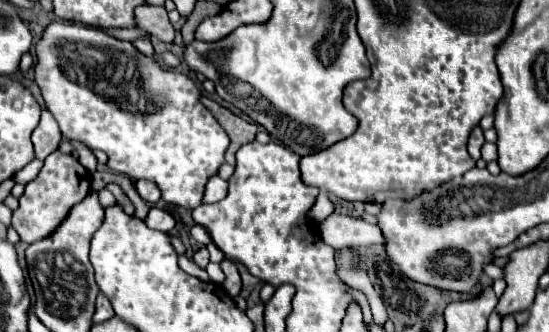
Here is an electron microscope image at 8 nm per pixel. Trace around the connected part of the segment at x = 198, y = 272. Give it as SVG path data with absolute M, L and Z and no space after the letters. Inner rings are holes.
M186 255L178 256L178 265L187 274L203 280L203 282L208 282L210 280L205 269L199 268L192 259L189 259Z

